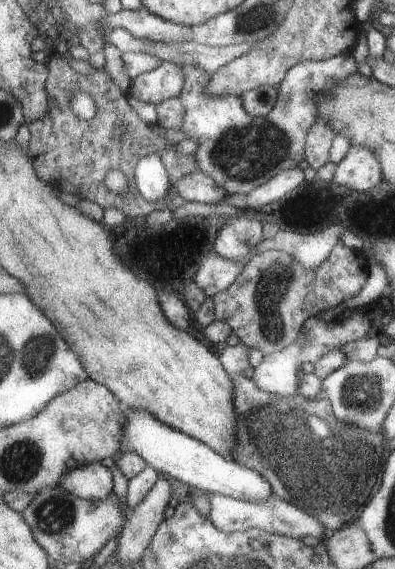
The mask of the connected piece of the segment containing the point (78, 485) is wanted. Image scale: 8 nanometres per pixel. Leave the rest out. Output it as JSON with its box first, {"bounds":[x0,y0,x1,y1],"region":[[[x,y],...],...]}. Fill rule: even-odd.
{"bounds":[58,463,115,501],"region":[[[91,463],[69,471],[58,487],[76,497],[89,501],[103,501],[115,491],[115,475],[103,463]]]}

